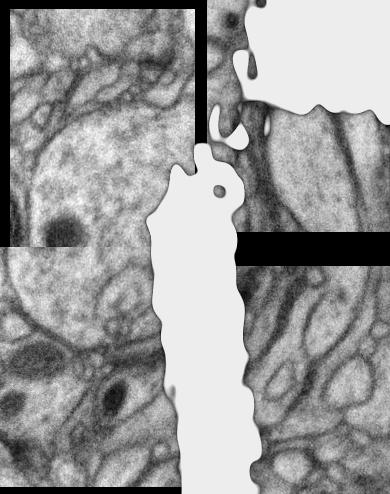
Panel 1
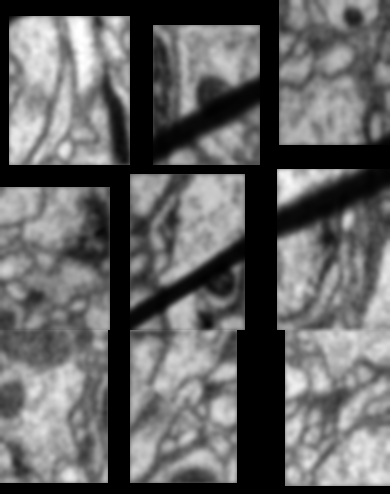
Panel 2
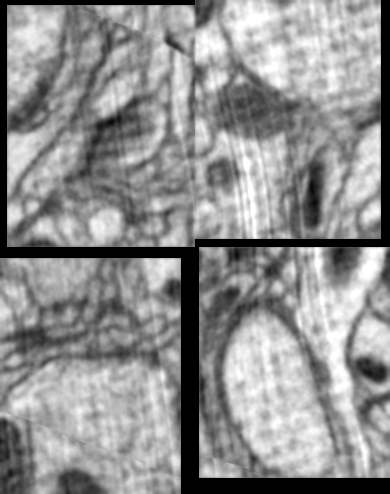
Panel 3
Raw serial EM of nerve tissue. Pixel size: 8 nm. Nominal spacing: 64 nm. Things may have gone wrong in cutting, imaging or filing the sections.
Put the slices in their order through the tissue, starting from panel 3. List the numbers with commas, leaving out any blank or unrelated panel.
3, 2, 1

